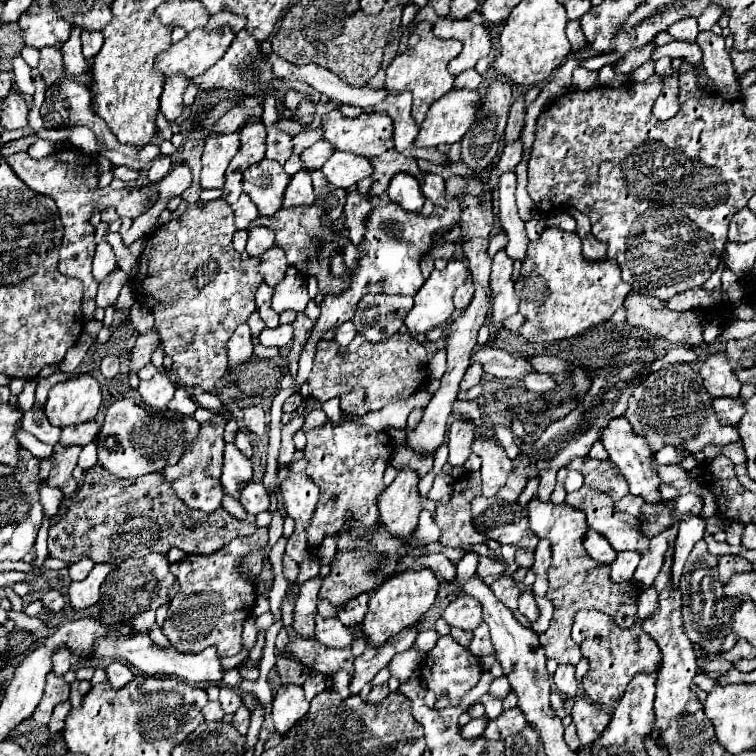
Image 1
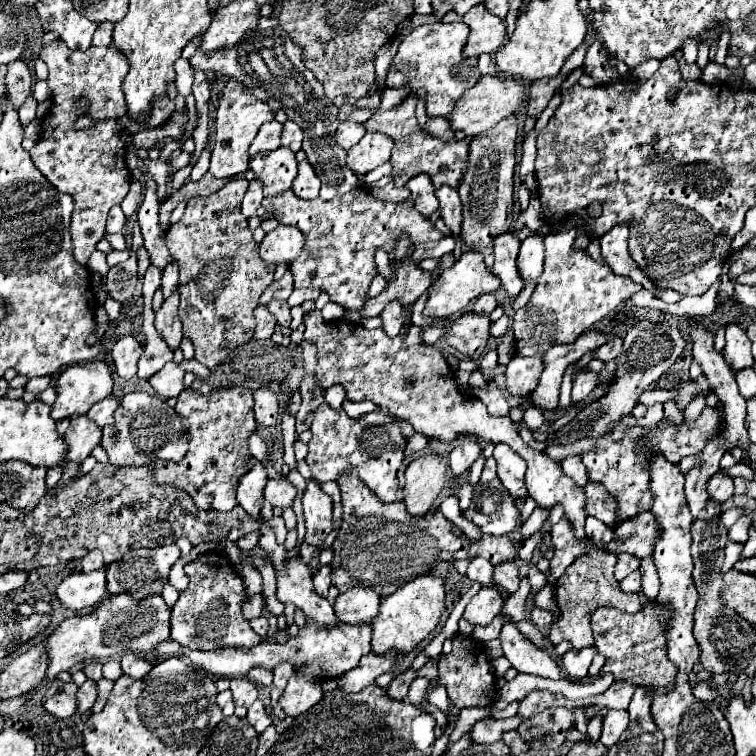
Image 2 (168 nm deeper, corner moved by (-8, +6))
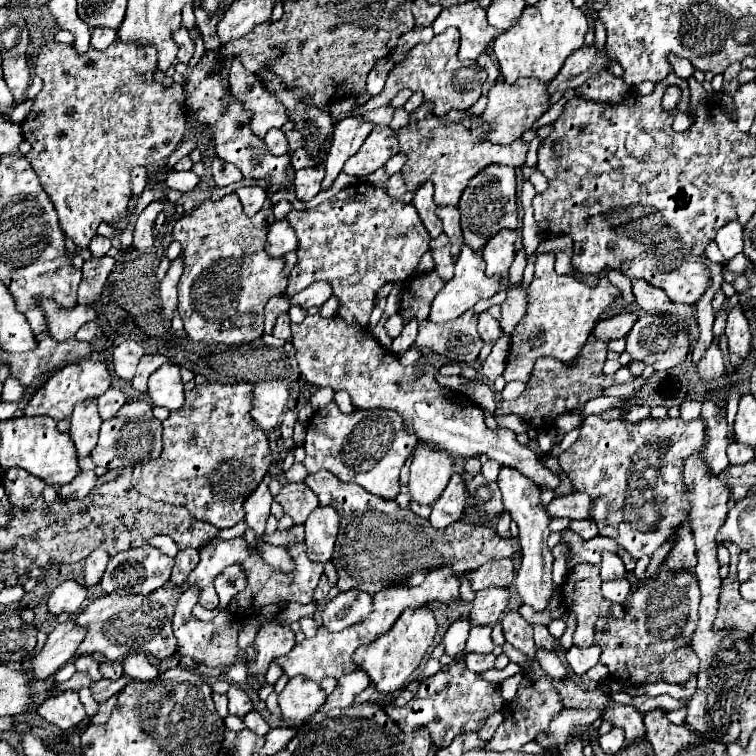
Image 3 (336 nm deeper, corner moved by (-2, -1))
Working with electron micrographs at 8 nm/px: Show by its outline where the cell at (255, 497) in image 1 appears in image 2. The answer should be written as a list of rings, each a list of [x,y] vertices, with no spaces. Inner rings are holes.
[[[269,479],[265,485],[265,499],[273,505],[273,507],[291,507],[293,499],[297,497],[297,487],[291,485],[287,479],[277,481],[277,479]]]

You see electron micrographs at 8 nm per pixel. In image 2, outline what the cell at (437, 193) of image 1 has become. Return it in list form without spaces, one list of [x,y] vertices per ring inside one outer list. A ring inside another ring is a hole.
[[[443,185],[441,189],[437,189],[437,199],[439,199],[439,207],[441,207],[441,219],[445,221],[445,225],[451,229],[451,235],[455,239],[459,239],[461,233],[461,201],[459,201],[459,193],[457,189],[451,189],[447,185]]]

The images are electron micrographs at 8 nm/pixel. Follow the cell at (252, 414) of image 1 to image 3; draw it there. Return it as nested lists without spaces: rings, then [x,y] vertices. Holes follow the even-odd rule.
[[[285,380],[255,384],[251,400],[251,418],[263,430],[273,430],[279,424],[281,412],[285,410],[287,404],[287,390],[289,386]]]

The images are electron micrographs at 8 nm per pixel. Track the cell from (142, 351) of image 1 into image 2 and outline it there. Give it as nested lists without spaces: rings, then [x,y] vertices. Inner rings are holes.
[[[175,289],[163,301],[163,305],[161,305],[161,309],[157,311],[157,317],[155,317],[155,327],[157,327],[159,335],[165,339],[165,343],[171,349],[177,349],[179,343],[181,343],[181,337],[183,337],[181,319],[177,315],[177,307],[179,307],[179,291]]]

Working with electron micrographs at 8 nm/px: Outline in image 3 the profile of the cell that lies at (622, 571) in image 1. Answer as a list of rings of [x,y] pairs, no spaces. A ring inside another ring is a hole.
[[[603,552],[601,580],[603,582],[613,582],[613,580],[623,580],[627,576],[629,576],[629,572],[625,570],[623,560],[617,554],[613,554],[613,552]]]

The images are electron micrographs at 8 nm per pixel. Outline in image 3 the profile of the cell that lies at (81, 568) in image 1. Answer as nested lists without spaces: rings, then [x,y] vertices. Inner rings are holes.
[[[101,550],[93,552],[91,556],[87,556],[87,558],[83,560],[85,586],[87,586],[87,588],[91,588],[91,586],[97,586],[97,584],[99,584],[101,576],[103,576],[103,572],[105,572],[107,562],[109,562],[109,554],[105,554],[105,552],[101,552]]]

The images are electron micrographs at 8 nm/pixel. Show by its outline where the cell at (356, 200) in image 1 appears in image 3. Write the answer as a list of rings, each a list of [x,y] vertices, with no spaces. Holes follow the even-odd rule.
[[[393,174],[393,176],[387,180],[385,192],[387,192],[387,196],[397,198],[397,200],[401,200],[401,202],[411,202],[411,200],[413,200],[413,194],[405,188],[405,182],[403,182],[403,176],[401,176],[401,174]]]

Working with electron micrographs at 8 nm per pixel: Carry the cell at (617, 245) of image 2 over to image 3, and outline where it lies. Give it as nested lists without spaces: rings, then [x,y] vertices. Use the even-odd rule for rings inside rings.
[[[631,278],[631,282],[633,282],[637,306],[641,310],[647,310],[649,314],[671,314],[675,318],[681,318],[681,320],[685,320],[685,330],[687,330],[689,338],[691,340],[699,338],[699,326],[693,318],[693,306],[671,302],[661,288],[655,288],[655,286],[647,284],[645,280]]]

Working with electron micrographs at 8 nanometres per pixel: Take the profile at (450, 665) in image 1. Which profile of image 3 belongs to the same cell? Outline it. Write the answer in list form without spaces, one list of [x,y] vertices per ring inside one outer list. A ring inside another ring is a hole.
[[[451,662],[443,666],[437,674],[425,678],[417,690],[417,694],[405,704],[395,706],[387,704],[383,706],[385,712],[403,728],[403,732],[411,732],[417,728],[429,728],[433,744],[437,748],[445,748],[451,744],[451,740],[467,730],[477,732],[485,720],[503,710],[503,698],[499,694],[499,686],[485,682],[477,672],[471,672],[463,662]]]

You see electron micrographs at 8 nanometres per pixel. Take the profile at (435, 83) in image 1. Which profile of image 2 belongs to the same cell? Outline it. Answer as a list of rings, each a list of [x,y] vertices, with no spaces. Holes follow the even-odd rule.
[[[435,21],[431,25],[421,25],[411,31],[399,45],[395,59],[391,61],[387,73],[387,87],[401,89],[411,87],[413,91],[427,91],[427,115],[429,117],[449,117],[455,103],[463,97],[467,89],[471,89],[481,73],[477,69],[477,59],[465,59],[461,55],[469,37],[469,29],[465,23],[441,23]]]

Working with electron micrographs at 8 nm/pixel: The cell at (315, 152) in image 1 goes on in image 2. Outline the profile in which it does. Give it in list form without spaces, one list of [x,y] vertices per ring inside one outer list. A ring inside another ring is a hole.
[[[343,121],[337,129],[337,143],[345,149],[351,149],[355,143],[361,141],[361,137],[365,135],[365,129],[361,123],[351,123],[351,121]]]

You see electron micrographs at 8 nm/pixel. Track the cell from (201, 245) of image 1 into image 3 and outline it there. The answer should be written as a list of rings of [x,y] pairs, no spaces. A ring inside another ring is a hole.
[[[235,192],[227,194],[225,198],[221,198],[219,202],[205,202],[197,208],[193,208],[191,212],[185,212],[179,220],[175,220],[173,224],[173,232],[171,232],[171,240],[177,240],[181,244],[181,258],[183,258],[183,274],[181,274],[181,280],[179,280],[179,316],[183,318],[183,324],[185,324],[185,332],[189,336],[189,340],[193,342],[221,342],[221,344],[227,344],[227,346],[233,346],[233,344],[243,344],[243,342],[251,342],[251,340],[257,340],[263,336],[263,308],[267,304],[267,300],[275,294],[281,294],[287,286],[287,274],[283,272],[283,264],[285,260],[273,260],[271,256],[265,254],[265,216],[259,212],[255,214],[253,218],[245,216],[243,208],[241,208],[241,200]]]

